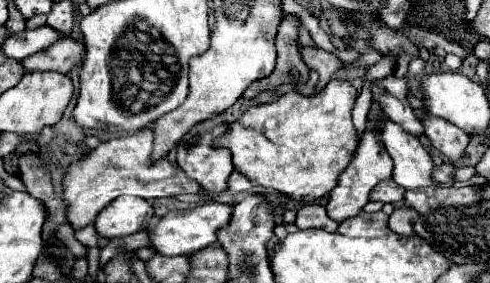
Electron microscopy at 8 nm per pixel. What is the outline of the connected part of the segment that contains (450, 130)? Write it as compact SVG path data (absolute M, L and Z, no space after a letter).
M423 112L423 116L425 116L425 122L423 122L425 134L429 136L431 144L433 144L443 156L447 156L451 164L453 164L455 160L463 158L463 156L465 156L465 148L467 148L467 144L469 144L471 138L469 138L461 128L449 124L447 120L429 116L427 112Z

